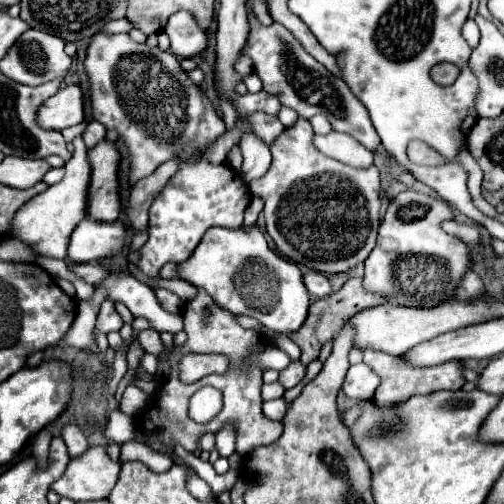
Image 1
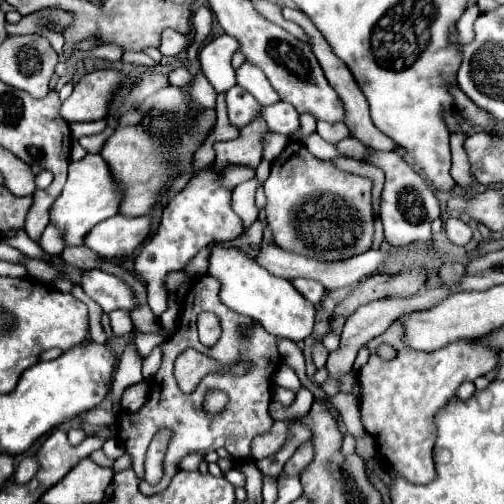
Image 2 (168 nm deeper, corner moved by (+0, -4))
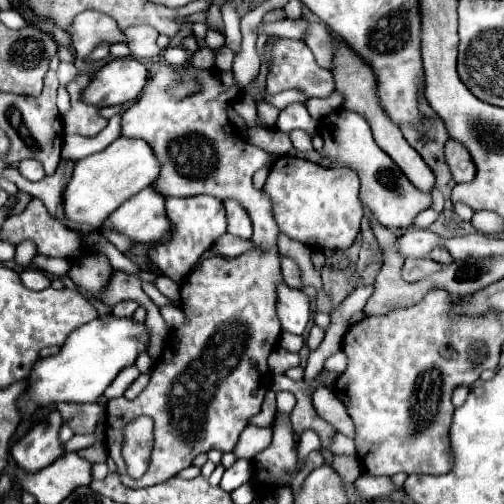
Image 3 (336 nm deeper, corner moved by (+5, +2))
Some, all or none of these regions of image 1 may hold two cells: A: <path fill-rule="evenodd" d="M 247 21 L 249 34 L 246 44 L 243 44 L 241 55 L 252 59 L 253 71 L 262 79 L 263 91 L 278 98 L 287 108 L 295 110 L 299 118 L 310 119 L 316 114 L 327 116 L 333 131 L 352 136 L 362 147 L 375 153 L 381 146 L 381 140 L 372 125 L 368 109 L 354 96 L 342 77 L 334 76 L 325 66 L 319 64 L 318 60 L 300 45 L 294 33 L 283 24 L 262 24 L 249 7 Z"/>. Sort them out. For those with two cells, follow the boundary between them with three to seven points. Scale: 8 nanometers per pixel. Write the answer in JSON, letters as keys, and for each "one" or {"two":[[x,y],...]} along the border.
{"A":"one"}

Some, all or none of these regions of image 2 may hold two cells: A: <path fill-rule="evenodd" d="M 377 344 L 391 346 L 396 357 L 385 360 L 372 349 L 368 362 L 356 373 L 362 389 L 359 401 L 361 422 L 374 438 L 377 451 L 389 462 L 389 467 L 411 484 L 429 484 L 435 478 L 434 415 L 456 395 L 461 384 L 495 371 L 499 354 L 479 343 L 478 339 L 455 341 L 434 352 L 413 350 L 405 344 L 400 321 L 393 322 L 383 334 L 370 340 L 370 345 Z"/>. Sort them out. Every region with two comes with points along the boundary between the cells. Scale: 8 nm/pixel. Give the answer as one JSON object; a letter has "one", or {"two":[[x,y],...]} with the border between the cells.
{"A":"one"}

